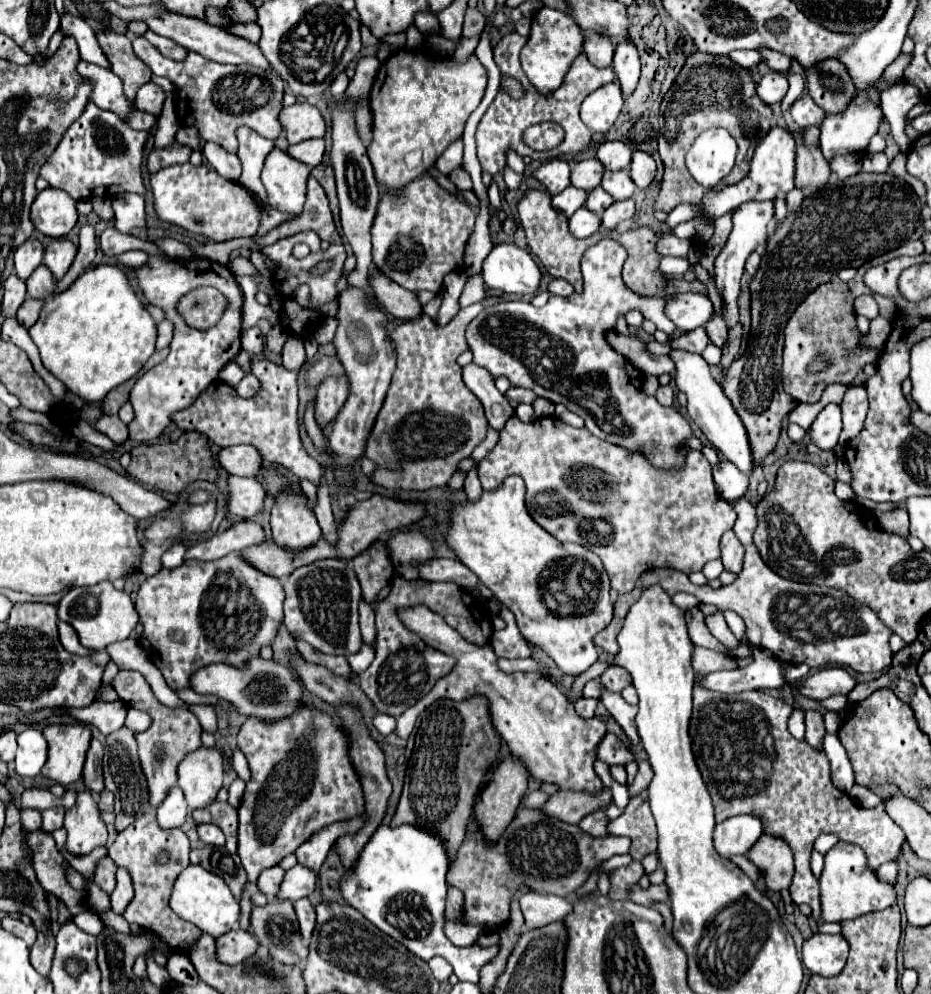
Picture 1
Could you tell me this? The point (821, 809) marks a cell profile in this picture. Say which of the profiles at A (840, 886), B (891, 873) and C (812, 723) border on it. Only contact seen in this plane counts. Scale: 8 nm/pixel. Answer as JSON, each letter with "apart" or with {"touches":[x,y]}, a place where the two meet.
{"A":{"touches":[861,849]},"B":{"touches":[885,862]},"C":{"touches":[812,745]}}

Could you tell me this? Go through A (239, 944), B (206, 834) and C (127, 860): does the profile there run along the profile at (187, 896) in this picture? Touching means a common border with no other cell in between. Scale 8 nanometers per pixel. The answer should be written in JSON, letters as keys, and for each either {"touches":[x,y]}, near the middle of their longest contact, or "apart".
{"A":{"touches":[225,933]},"B":"apart","C":{"touches":[173,910]}}

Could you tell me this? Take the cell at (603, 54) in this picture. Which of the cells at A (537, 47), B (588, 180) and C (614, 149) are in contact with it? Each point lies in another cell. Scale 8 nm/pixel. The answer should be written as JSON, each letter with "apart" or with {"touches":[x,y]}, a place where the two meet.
{"A":{"touches":[583,42]},"B":"apart","C":"apart"}

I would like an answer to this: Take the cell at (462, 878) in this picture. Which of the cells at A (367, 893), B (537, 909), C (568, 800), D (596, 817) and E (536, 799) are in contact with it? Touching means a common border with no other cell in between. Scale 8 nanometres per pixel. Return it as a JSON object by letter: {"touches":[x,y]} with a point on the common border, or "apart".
{"A":{"touches":[446,873]},"B":{"touches":[552,894]},"C":{"touches":[556,819]},"D":{"touches":[589,834]},"E":{"touches":[529,808]}}

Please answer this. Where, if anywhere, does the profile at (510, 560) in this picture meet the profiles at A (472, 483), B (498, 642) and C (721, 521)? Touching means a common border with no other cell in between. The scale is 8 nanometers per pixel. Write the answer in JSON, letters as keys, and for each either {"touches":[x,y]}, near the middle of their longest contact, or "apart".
{"A":{"touches":[476,499]},"B":{"touches":[521,633]},"C":{"touches":[534,519]}}

